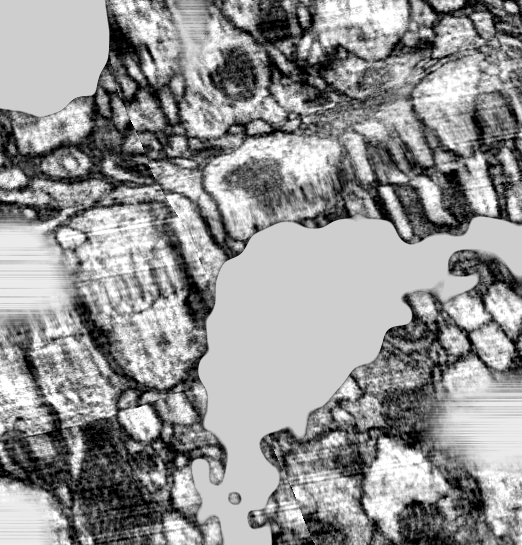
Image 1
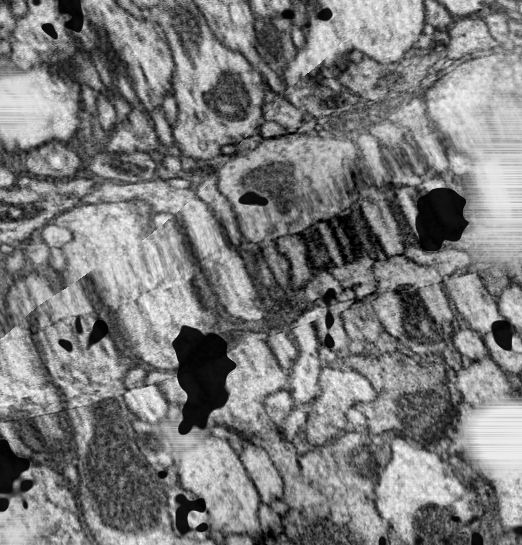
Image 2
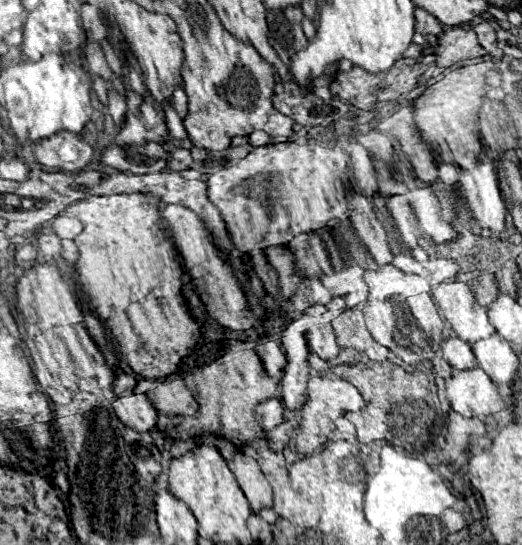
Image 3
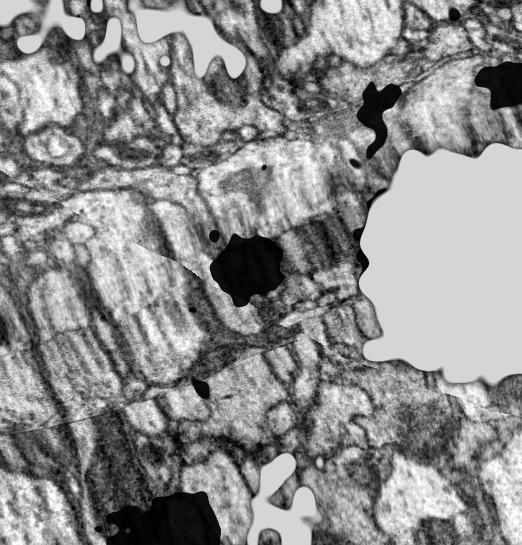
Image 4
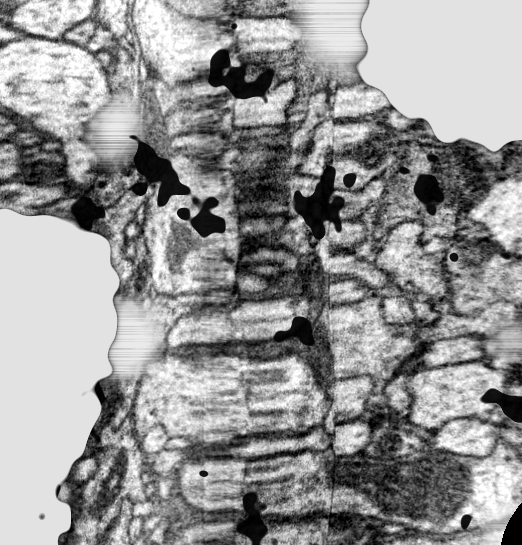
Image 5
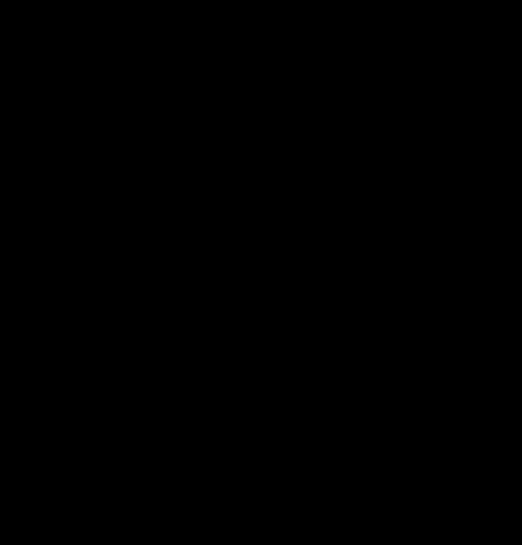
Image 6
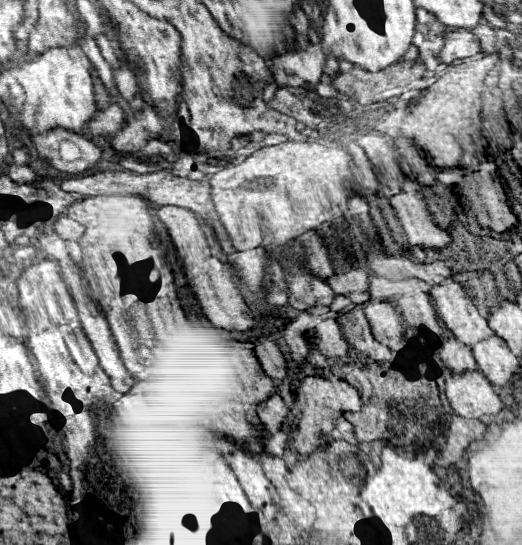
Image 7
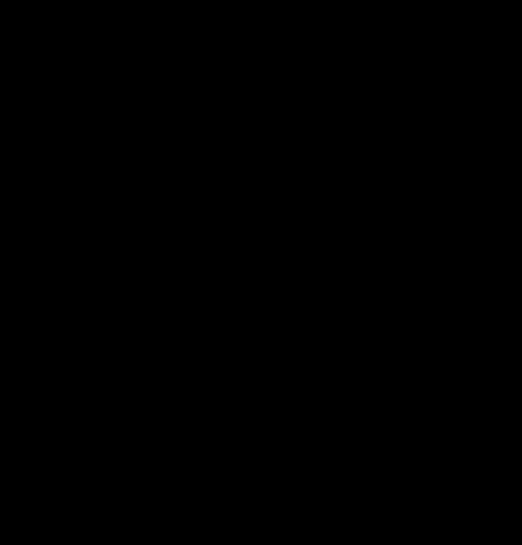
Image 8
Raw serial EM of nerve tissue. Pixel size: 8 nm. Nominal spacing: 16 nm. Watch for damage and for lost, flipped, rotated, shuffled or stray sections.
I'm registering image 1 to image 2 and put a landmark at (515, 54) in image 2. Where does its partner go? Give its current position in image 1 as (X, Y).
(500, 52)

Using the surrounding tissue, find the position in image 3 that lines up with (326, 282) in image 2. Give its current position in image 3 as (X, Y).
(315, 291)

